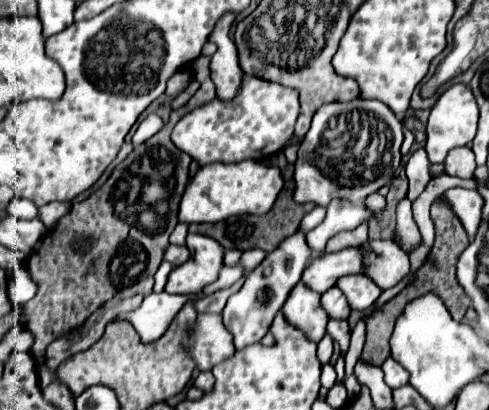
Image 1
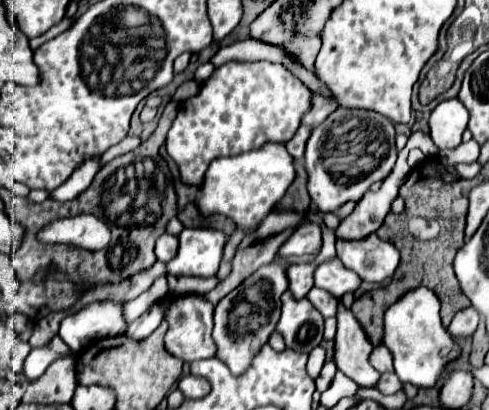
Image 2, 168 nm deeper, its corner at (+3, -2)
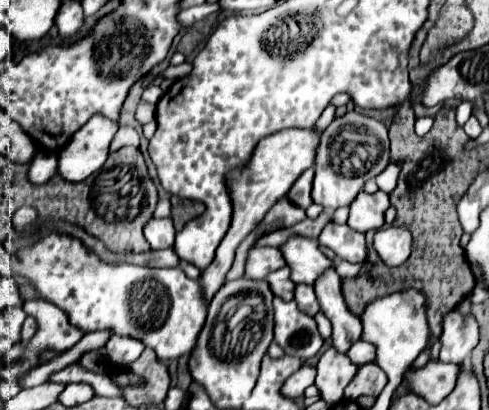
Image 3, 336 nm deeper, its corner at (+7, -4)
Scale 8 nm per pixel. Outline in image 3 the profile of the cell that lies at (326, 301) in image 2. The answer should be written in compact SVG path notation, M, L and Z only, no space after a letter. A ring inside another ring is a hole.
M299 284L299 286L297 286L297 290L295 290L295 300L297 300L299 308L301 308L305 314L309 314L309 316L315 316L315 314L321 310L319 304L317 304L317 296L315 296L313 288L307 286L307 284Z

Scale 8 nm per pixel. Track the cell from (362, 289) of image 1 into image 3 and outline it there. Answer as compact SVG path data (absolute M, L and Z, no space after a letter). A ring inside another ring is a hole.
M291 238L281 246L287 266L291 268L291 278L295 284L315 284L325 270L335 268L335 262L329 260L315 240L309 238Z

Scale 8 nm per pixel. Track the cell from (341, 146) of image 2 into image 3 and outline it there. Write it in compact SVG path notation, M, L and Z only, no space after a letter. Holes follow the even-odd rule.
M355 110L337 116L323 132L321 144L317 146L317 162L315 162L315 178L311 198L315 204L337 210L341 206L349 206L357 192L369 178L375 178L389 166L389 136L387 128L365 114ZM357 158L357 162L353 160Z

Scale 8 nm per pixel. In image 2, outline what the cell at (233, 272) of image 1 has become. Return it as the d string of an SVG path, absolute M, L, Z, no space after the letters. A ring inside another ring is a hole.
M167 274L167 280L169 280L169 292L179 294L179 296L183 296L183 294L207 294L219 282L215 276L193 278L193 276L171 276L171 274Z

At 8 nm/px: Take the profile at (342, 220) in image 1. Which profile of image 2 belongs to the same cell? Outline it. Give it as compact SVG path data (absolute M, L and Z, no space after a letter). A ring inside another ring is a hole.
M303 222L277 250L279 258L287 256L303 256L311 252L319 252L321 248L321 230L317 224Z

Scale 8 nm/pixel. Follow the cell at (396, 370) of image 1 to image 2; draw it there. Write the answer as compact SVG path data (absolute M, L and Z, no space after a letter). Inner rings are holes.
M377 344L373 348L373 352L369 354L369 364L377 370L377 372L385 372L385 370L393 370L393 358L389 354L389 350L383 344Z

